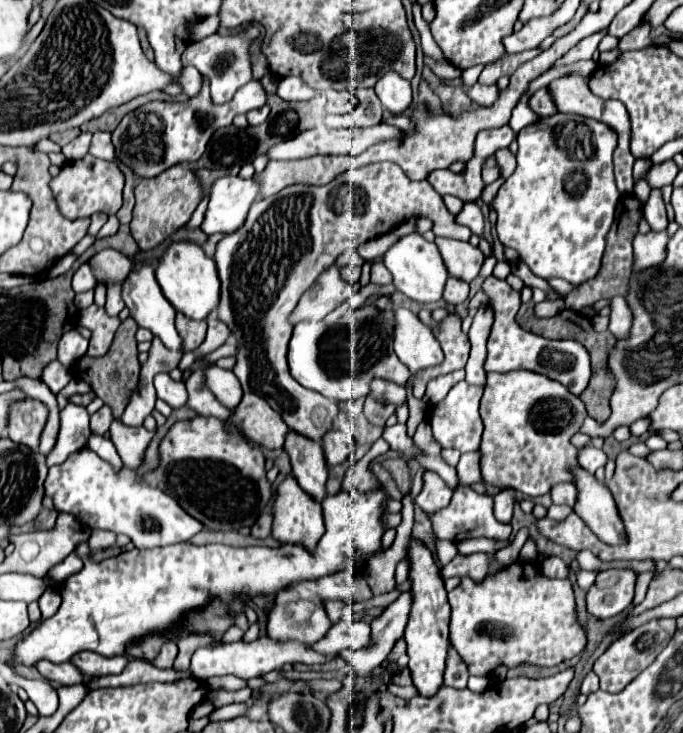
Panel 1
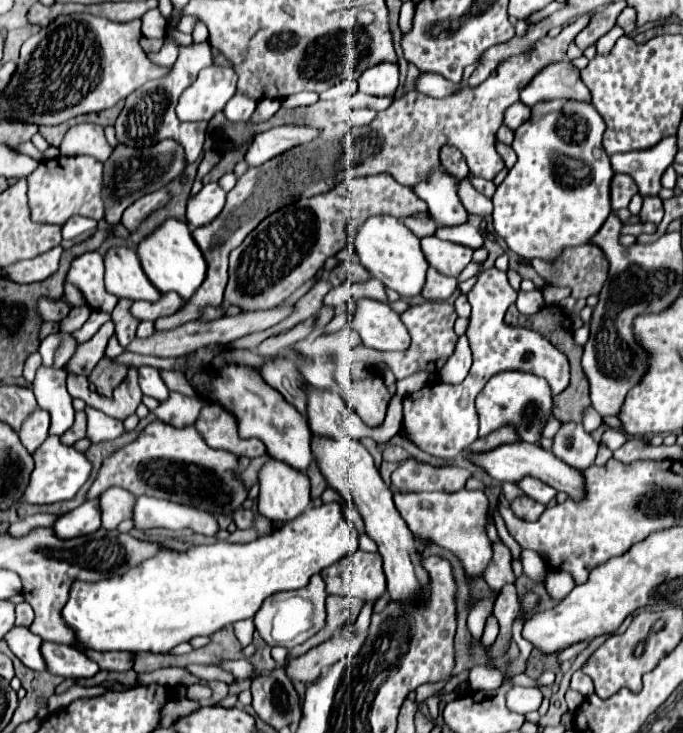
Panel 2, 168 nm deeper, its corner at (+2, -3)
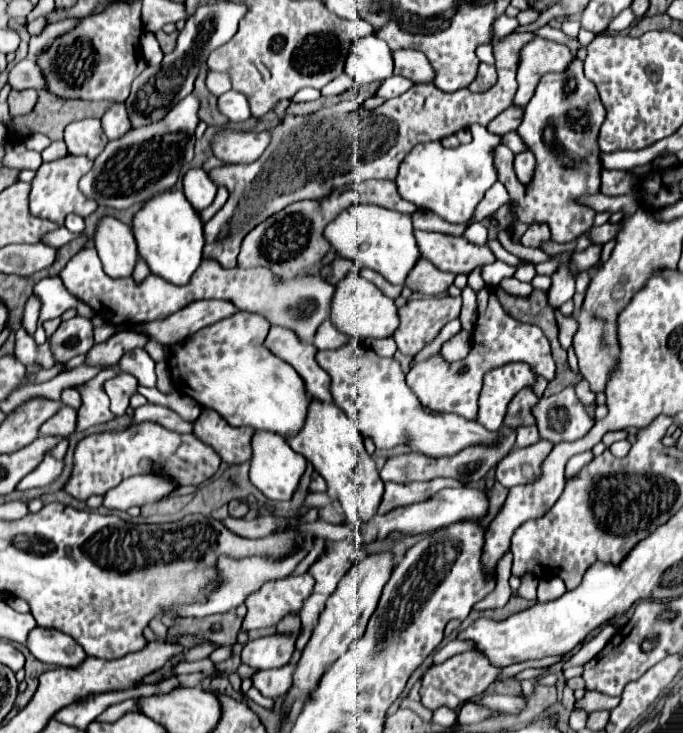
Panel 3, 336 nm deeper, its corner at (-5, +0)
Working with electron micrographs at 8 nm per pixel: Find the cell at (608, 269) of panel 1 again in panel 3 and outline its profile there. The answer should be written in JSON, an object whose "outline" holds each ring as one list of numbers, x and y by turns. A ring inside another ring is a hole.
{"outline":[[532,224,532,226,528,226,528,230,520,238,520,242,524,246,534,246,534,248,538,248,538,244,542,244,546,240,550,240,550,232,548,232,546,224]]}

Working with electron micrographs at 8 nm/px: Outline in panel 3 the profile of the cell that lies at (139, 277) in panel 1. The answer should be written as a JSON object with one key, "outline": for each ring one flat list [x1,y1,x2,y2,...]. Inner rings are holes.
{"outline":[[104,216,96,224,94,246,102,268,112,278,130,276,138,258,132,228,114,216]]}

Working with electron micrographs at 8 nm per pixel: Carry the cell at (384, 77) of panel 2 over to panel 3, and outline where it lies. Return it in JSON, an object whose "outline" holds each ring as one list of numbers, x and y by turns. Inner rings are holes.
{"outline":[[364,36,354,42,346,58,346,74,354,78,356,84,370,84,374,80,386,80,392,76,390,48,384,40,374,36]]}

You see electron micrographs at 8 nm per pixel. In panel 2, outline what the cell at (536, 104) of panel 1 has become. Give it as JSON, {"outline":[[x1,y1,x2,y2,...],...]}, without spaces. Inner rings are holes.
{"outline":[[519,101,519,103,513,103,513,105,509,107,507,115,505,115,505,125,515,131,523,121,529,119,529,115,531,115,531,107,527,107,527,105,521,103,521,101]]}

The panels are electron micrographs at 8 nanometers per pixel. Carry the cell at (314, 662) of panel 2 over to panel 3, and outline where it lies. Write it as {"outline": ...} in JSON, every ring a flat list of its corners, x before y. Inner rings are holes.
{"outline":[[294,664,274,670,260,670,254,674,254,688,258,688,260,694,268,698,283,696,292,684,293,672]]}

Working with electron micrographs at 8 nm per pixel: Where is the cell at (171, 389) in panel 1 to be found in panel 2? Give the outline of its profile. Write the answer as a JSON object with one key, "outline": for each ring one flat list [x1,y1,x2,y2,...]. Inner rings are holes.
{"outline":[[139,367,139,377,141,377,141,391,143,395,149,395,157,401,167,401,169,399,169,389,165,381,161,379,161,373,153,367]]}

